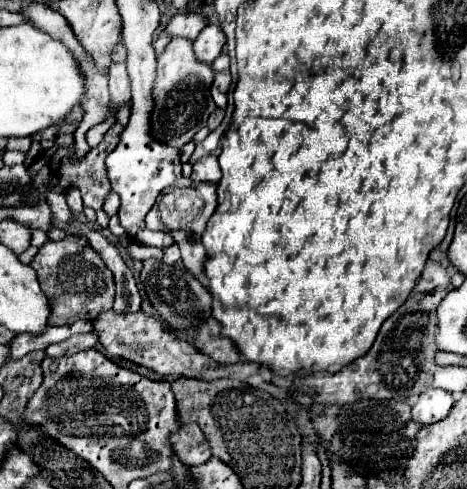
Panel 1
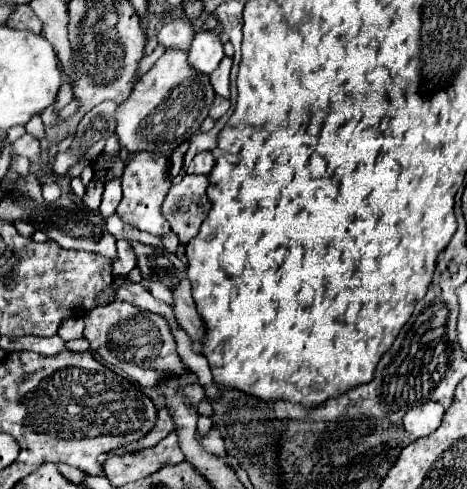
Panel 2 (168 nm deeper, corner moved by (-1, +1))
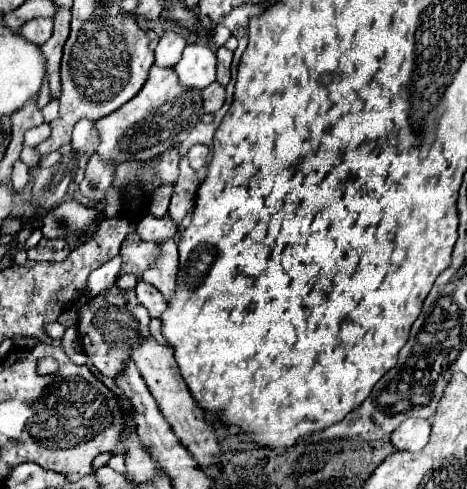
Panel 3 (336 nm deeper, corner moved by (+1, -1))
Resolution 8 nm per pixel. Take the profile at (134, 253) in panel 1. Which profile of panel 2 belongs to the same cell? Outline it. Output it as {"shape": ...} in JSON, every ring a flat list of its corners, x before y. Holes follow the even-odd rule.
{"shape":[[118,241,118,259,112,265,112,275,126,275,136,267,136,253,128,241]]}

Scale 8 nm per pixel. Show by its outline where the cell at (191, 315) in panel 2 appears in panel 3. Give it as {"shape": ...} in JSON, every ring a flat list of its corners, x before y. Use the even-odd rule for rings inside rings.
{"shape":[[170,239,160,245,160,255,156,257,156,263,152,263,144,271,142,279,154,285,166,299,170,299,176,287,176,273,178,273,178,249,176,243]]}

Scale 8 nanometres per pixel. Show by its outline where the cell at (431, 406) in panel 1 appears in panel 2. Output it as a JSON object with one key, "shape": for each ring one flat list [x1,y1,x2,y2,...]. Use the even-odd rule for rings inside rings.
{"shape":[[426,401,422,405,414,405,406,415,404,415,404,429,408,431,408,435,412,439,418,437,426,437,430,433,434,433,438,429,438,425,442,423,446,409,436,403,436,401]]}

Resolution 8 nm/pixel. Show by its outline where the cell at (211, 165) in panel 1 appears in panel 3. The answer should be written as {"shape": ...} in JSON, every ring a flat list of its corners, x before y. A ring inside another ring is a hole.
{"shape":[[192,145,188,151,188,159,190,159,190,167,198,171,208,161,208,147,206,145]]}

